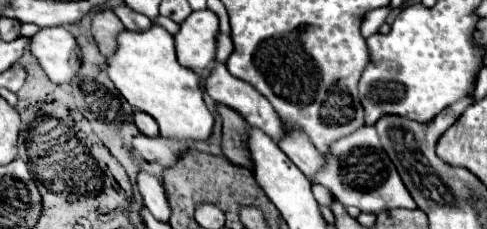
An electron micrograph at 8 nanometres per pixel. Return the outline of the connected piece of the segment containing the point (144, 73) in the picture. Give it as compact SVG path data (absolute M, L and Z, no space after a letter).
M152 24L144 32L132 32L132 30L122 30L116 36L116 52L106 60L108 76L122 94L122 98L136 110L148 112L160 126L160 134L168 138L182 138L182 140L208 140L212 126L214 126L214 116L208 112L204 100L202 100L202 90L200 90L200 76L184 66L178 64L176 54L174 54L174 38L168 34L166 28Z

